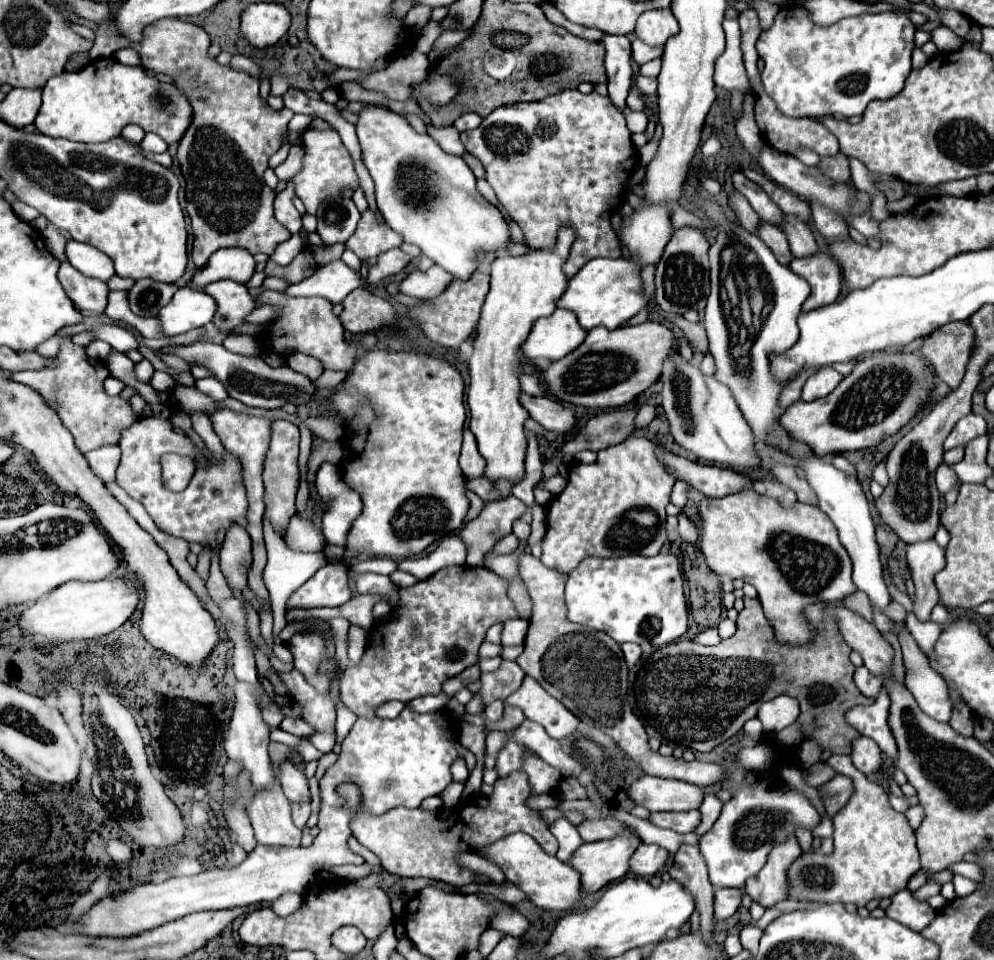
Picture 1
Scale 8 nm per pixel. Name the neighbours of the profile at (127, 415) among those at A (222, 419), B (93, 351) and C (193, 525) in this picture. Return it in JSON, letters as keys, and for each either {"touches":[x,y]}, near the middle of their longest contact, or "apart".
{"A":"apart","B":{"touches":[92,358]},"C":{"touches":[124,427]}}

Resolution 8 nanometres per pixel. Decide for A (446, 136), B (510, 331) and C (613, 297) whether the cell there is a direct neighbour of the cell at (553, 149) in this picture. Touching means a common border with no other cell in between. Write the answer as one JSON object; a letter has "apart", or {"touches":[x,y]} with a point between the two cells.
{"A":{"touches":[462,141]},"B":{"touches":[555,244]},"C":{"touches":[592,259]}}

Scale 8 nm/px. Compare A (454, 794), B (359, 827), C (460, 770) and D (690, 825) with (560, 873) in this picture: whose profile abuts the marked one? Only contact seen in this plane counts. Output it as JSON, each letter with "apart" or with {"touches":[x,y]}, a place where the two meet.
{"A":"apart","B":{"touches":[525,833]},"C":"apart","D":"apart"}

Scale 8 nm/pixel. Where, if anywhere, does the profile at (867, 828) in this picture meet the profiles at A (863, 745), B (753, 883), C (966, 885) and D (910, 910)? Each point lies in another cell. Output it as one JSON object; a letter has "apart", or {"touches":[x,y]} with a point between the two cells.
{"A":{"touches":[857,767]},"B":{"touches":[788,875]},"C":"apart","D":{"touches":[898,891]}}

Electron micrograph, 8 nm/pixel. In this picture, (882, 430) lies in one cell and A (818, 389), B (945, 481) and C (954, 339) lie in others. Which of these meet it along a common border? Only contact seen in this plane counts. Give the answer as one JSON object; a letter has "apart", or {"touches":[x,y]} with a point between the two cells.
{"A":{"touches":[824,395]},"B":"apart","C":{"touches":[929,363]}}

